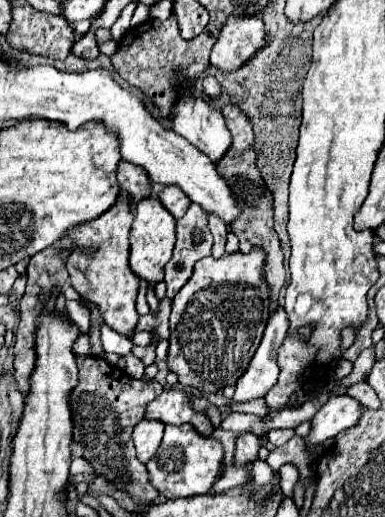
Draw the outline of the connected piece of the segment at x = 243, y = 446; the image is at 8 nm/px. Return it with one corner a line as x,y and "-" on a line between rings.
246,431
242,435
238,435
236,439
236,451
234,451
234,465
242,467
250,473
250,479
246,481
246,485
252,485
252,463
258,459
258,437
252,431

